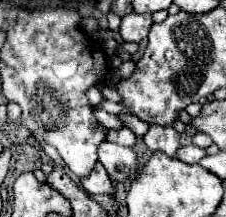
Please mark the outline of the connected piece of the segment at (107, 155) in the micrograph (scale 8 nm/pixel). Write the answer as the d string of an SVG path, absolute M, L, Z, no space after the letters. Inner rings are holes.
M105 140L99 146L99 162L115 182L125 182L133 172L137 174L137 158L133 148L125 148Z

